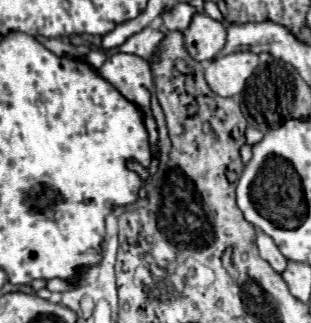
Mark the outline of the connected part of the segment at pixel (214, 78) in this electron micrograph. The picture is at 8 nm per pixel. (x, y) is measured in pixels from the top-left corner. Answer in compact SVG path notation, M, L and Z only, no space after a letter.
M254 52L216 56L206 64L206 82L218 96L234 96L244 88L244 82L256 66L258 54Z

